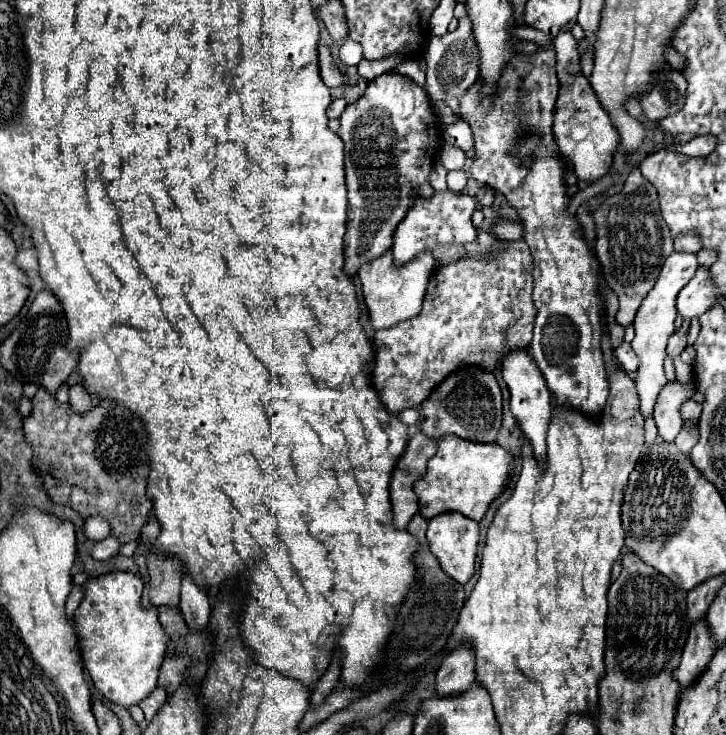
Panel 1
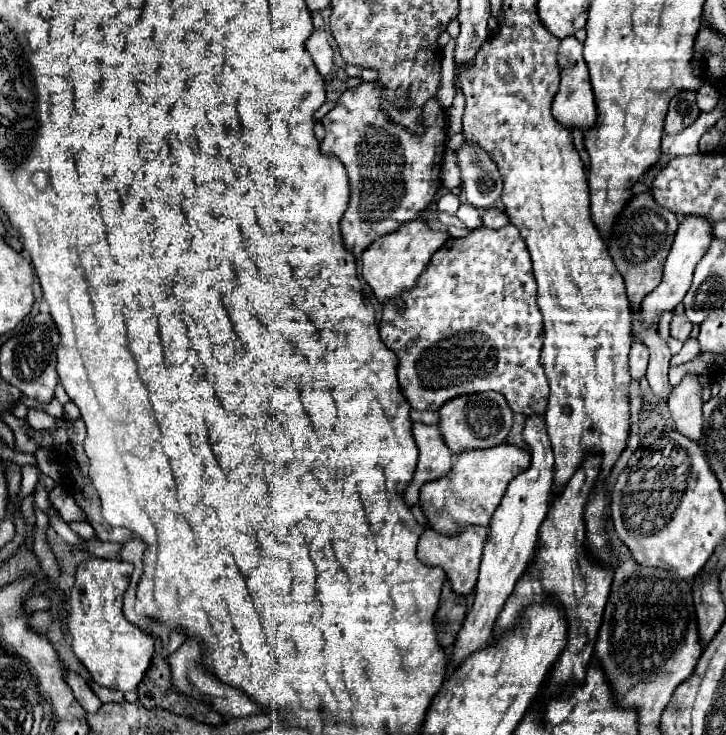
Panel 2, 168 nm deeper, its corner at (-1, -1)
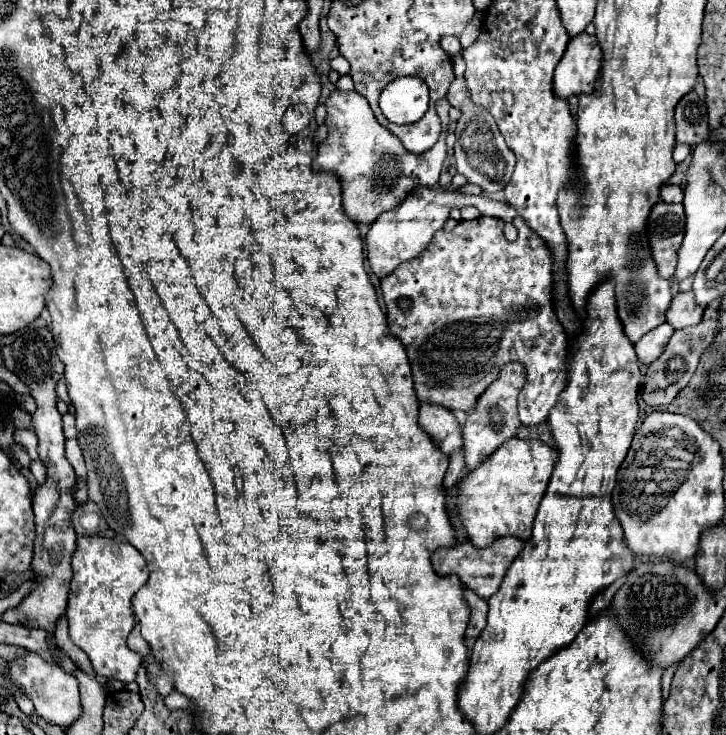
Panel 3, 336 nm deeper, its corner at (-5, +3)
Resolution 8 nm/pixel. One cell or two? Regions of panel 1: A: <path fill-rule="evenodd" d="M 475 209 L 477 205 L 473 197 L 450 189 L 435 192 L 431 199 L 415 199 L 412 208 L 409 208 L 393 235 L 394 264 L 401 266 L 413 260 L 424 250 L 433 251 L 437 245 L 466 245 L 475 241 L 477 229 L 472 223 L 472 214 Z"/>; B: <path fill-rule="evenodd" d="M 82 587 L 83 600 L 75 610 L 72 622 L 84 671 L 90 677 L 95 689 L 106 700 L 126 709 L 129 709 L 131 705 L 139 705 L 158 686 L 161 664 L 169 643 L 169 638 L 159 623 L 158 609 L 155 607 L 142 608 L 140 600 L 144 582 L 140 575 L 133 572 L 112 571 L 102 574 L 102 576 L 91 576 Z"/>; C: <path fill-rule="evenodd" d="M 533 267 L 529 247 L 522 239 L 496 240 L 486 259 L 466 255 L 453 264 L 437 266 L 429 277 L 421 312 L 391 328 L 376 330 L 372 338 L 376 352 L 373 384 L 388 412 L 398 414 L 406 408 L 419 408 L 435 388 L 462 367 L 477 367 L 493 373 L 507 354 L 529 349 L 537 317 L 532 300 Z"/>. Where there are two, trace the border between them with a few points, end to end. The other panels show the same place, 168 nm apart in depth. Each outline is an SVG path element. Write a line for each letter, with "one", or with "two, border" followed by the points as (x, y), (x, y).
A: one
B: one
C: one

